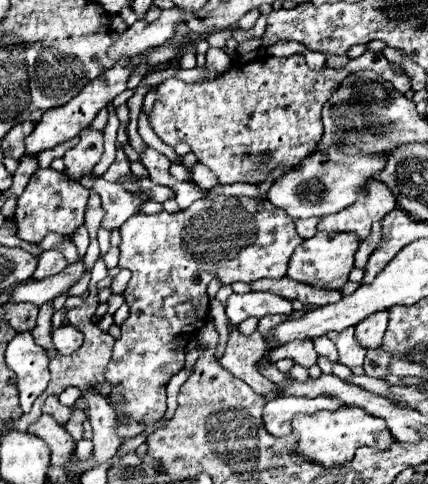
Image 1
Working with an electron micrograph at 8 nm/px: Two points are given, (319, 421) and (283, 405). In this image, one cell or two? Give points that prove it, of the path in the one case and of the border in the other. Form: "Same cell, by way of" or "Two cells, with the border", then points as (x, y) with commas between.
Two cells, with the border (290, 434), (291, 421), (295, 415), (313, 414), (314, 412), (319, 412), (322, 410), (332, 411), (346, 406)

